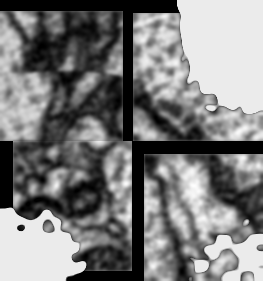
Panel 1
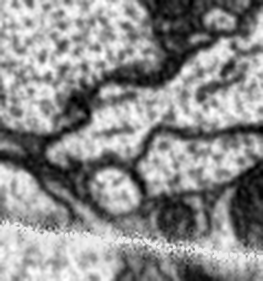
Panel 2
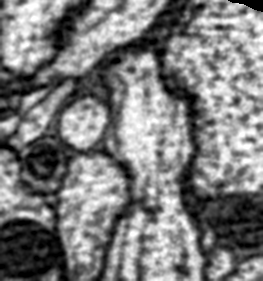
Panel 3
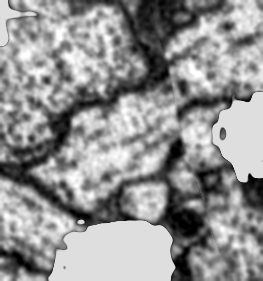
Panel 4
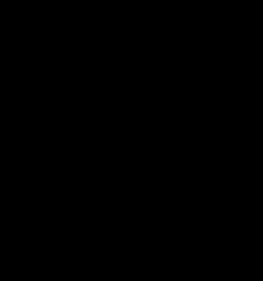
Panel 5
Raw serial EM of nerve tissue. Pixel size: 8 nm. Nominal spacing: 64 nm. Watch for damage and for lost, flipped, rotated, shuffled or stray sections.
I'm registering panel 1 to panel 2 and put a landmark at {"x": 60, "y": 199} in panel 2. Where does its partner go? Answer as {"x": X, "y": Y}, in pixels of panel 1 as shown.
{"x": 70, "y": 95}

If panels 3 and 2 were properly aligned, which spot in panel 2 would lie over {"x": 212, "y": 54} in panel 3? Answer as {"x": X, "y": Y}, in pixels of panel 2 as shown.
{"x": 18, "y": 89}

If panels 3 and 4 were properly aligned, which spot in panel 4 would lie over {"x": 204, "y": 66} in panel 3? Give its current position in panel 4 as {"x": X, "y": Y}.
{"x": 38, "y": 117}

